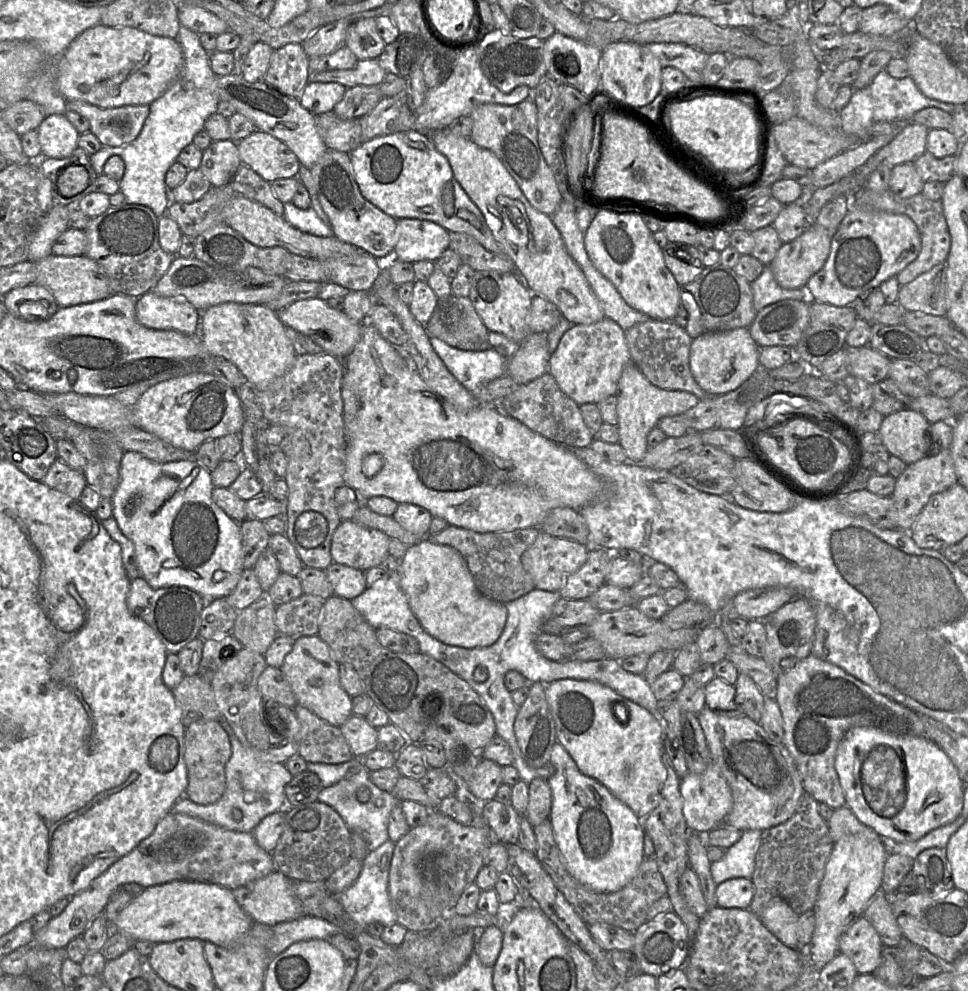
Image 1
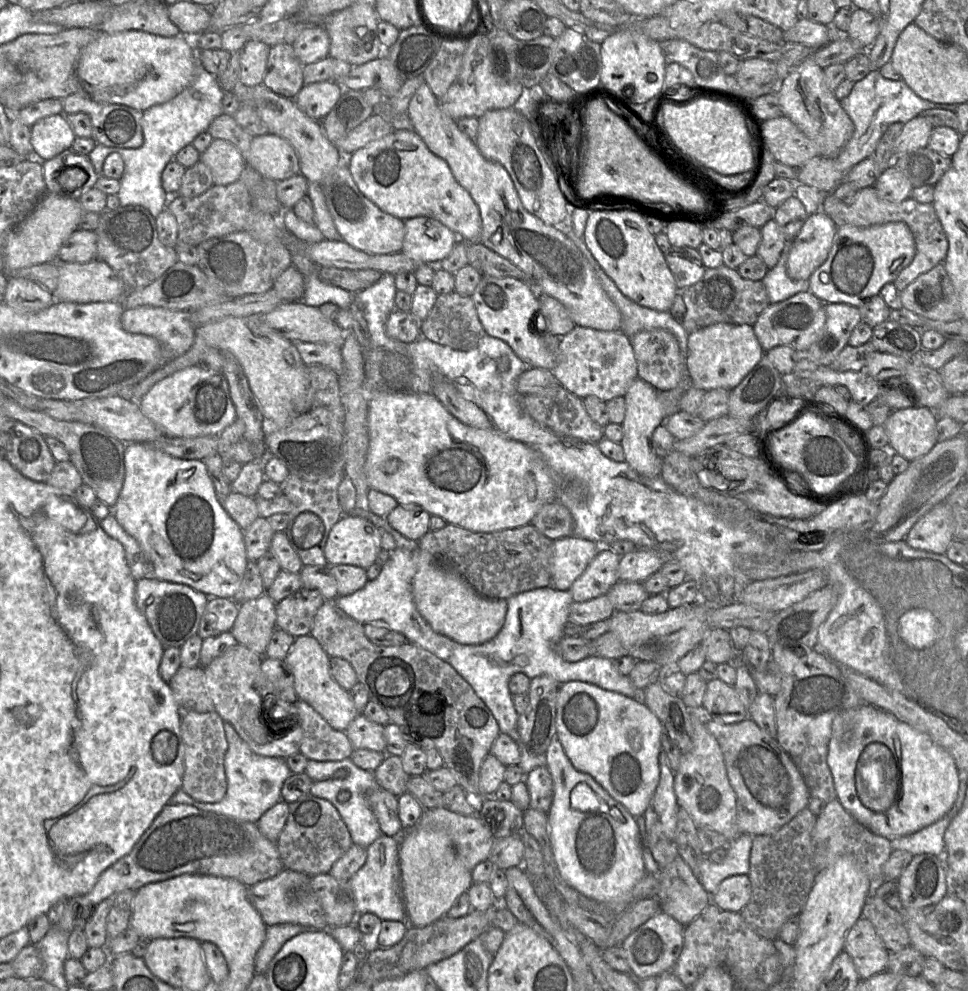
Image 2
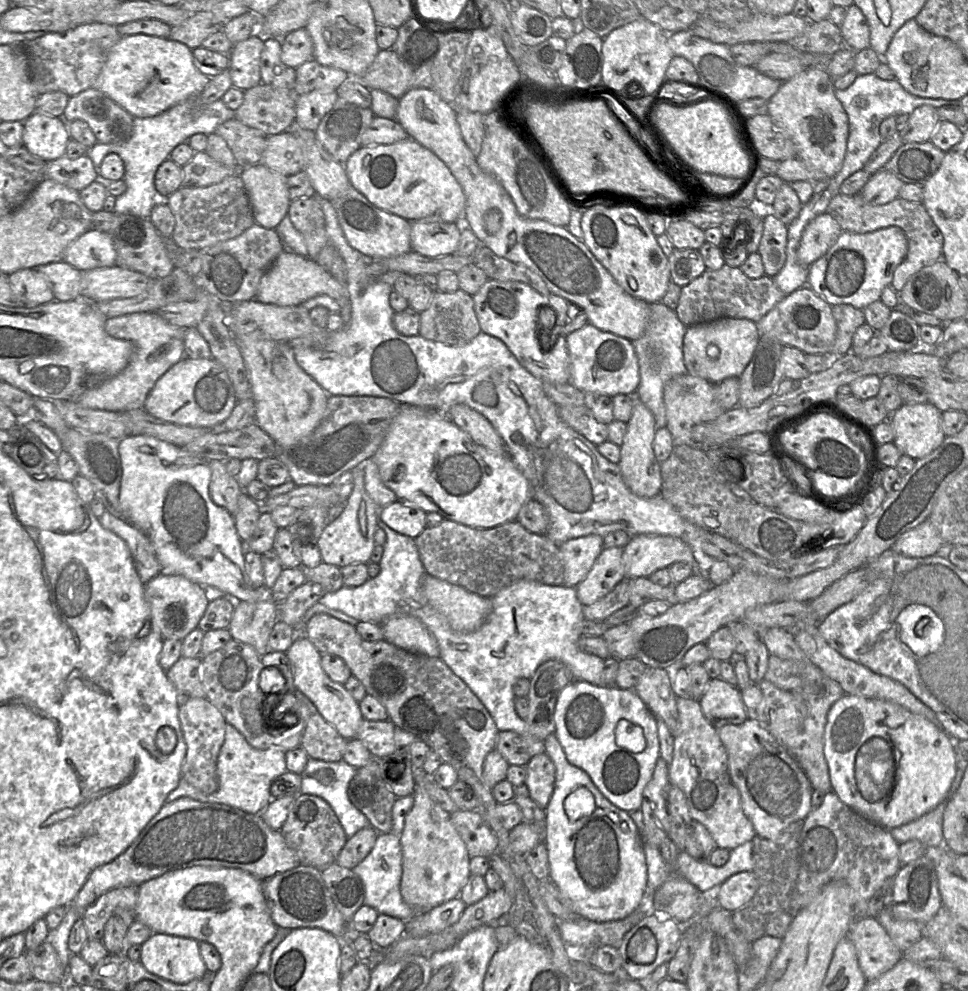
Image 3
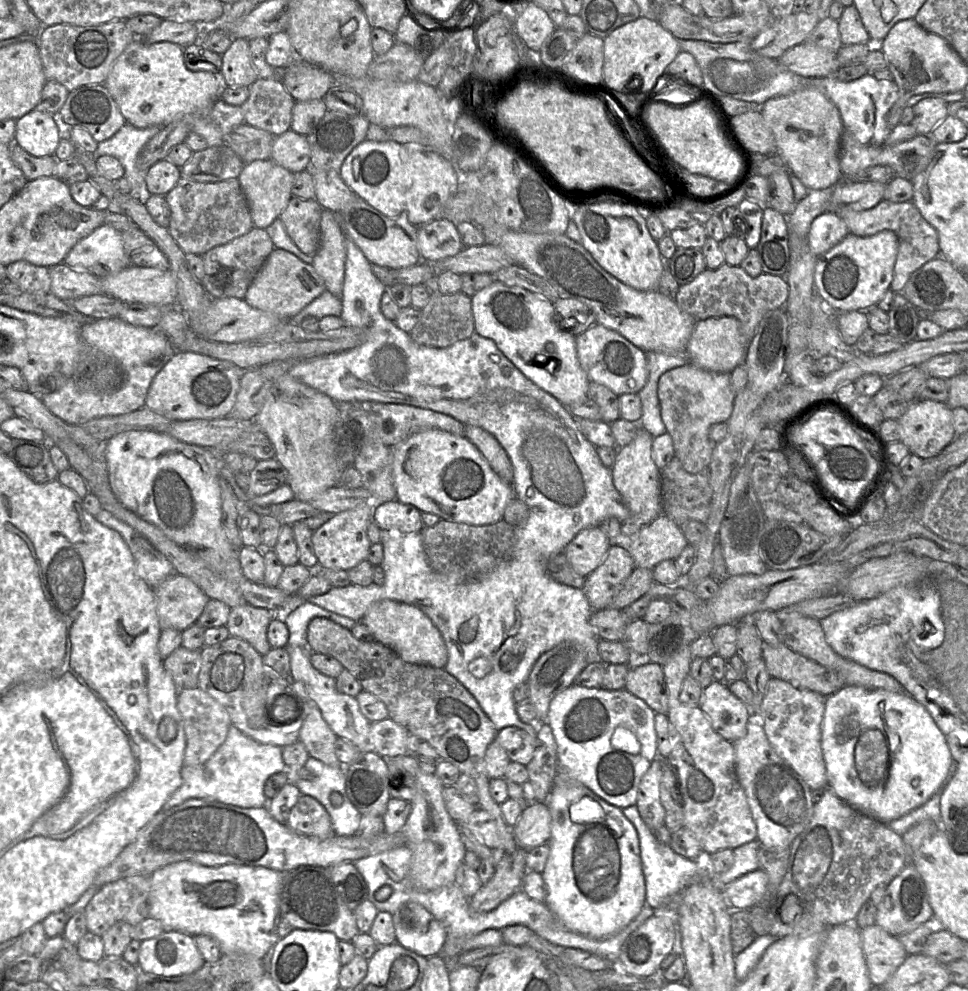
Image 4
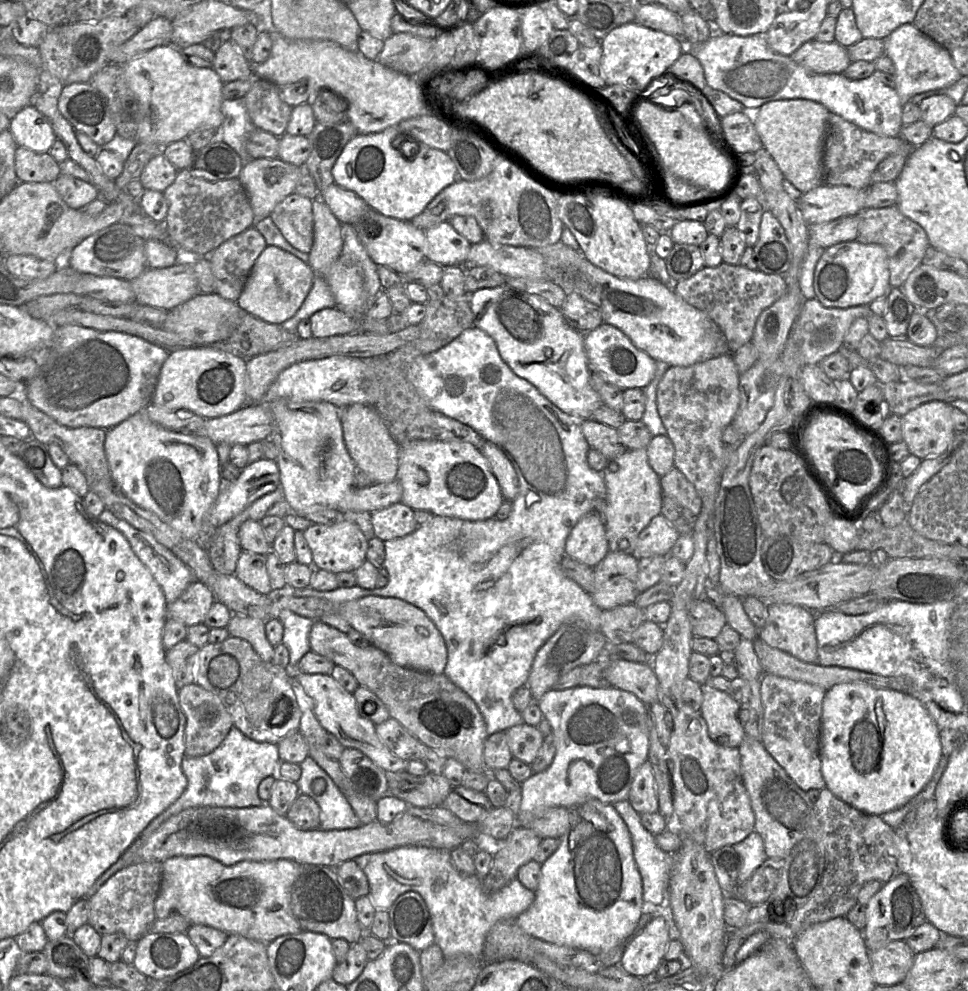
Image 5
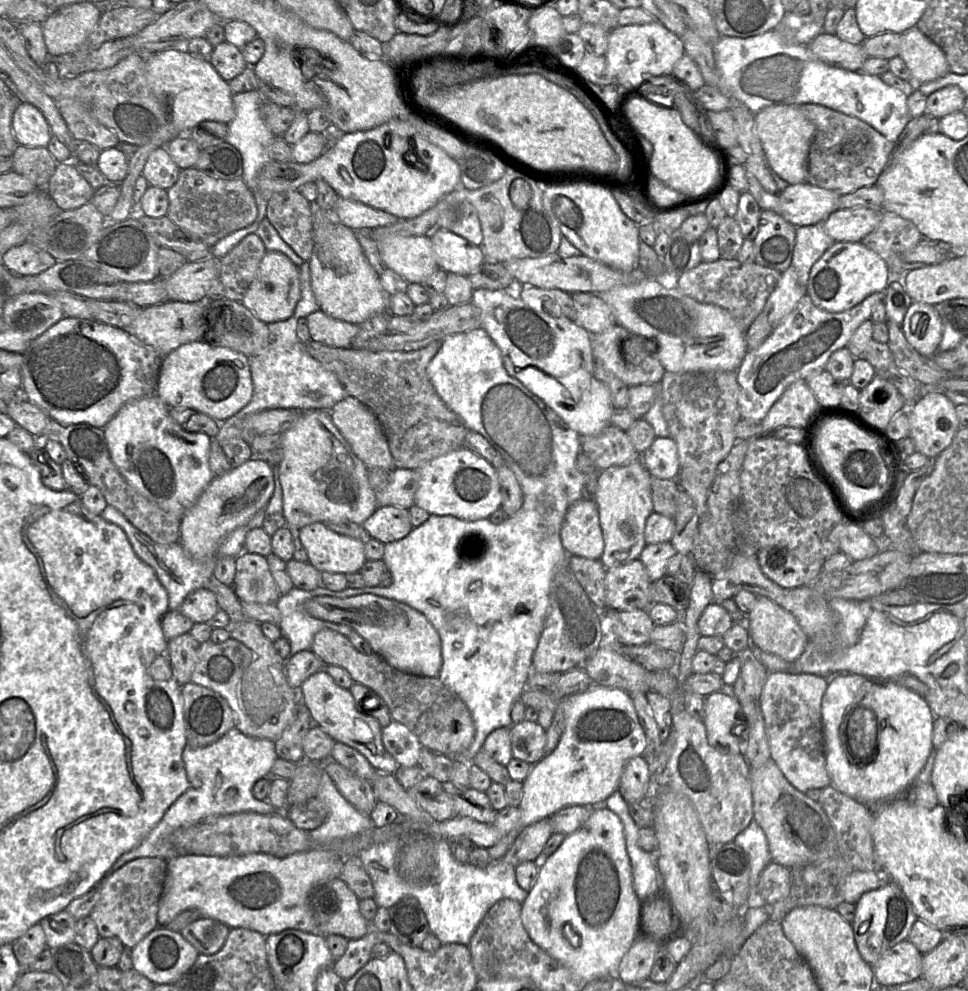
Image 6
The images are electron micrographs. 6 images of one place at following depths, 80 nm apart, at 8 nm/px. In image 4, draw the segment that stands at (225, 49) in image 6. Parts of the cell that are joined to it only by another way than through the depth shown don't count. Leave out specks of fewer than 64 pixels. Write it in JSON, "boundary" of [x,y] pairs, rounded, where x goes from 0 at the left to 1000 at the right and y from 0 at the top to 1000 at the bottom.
{"boundary":[[[245,38],[229,54],[227,72],[232,87],[258,88],[267,79],[259,64],[257,40]]]}

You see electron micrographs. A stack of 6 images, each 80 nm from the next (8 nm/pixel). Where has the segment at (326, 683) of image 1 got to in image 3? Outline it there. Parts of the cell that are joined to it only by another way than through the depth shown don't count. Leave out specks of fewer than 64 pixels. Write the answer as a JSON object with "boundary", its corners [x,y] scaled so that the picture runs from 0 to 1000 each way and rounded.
{"boundary":[[[308,639],[295,660],[302,672],[304,693],[323,708],[333,724],[354,745],[357,747],[368,745],[371,734],[376,727],[371,708],[364,703],[354,690],[340,684],[332,672],[333,659],[315,640]]]}

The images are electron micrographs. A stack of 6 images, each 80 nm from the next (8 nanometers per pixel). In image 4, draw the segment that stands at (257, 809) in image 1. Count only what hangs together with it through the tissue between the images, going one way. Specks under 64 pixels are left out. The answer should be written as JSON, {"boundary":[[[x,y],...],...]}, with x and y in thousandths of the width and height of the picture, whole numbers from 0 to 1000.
{"boundary":[[[239,731],[232,748],[212,771],[189,772],[188,792],[169,810],[167,817],[179,815],[197,805],[250,815],[275,813],[277,806],[273,801],[273,791],[278,783],[293,778],[294,774],[290,754],[264,749]]]}

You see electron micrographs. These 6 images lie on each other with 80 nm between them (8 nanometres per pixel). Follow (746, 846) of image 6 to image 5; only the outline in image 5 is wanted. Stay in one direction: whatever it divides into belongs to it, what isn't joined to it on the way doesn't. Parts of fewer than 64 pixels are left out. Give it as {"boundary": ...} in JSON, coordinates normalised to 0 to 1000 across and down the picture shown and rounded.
{"boundary":[[[780,838],[769,848],[757,854],[765,866],[762,891],[767,892],[793,869],[793,865],[790,860],[788,847]]]}

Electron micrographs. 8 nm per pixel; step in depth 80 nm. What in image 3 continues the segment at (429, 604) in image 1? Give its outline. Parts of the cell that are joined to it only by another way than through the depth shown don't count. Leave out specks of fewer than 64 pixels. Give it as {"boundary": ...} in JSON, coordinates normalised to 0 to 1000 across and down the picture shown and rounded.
{"boundary":[[[442,578],[437,581],[435,592],[443,609],[459,620],[473,638],[493,636],[509,615],[507,602],[486,597]]]}

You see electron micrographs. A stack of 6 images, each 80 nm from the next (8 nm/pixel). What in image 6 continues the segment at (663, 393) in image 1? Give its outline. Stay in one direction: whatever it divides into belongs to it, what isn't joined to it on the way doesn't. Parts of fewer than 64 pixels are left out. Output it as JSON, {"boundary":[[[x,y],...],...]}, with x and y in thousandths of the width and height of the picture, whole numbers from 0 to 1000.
{"boundary":[[[662,463],[646,470],[631,470],[618,478],[614,506],[624,545],[624,555],[619,565],[626,574],[660,564],[668,550],[665,543],[666,529],[676,517],[673,481]]]}

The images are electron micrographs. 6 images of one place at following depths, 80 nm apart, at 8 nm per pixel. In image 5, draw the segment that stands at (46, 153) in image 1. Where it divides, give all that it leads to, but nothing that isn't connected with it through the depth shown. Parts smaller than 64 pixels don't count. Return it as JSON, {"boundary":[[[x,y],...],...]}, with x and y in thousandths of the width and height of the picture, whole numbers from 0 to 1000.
{"boundary":[[[34,106],[19,112],[10,121],[17,145],[37,154],[49,154],[59,140],[51,121]]]}

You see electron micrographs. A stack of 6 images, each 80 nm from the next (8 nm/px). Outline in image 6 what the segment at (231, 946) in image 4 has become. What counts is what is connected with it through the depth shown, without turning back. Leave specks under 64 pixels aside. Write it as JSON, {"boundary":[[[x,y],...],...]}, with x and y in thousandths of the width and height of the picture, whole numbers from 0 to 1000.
{"boundary":[[[325,855],[295,865],[276,861],[224,865],[212,863],[185,863],[173,869],[173,881],[163,915],[163,935],[174,933],[185,921],[205,918],[209,925],[222,927],[237,936],[254,936],[272,945],[305,937],[331,942],[319,916],[319,902],[327,894],[352,886],[355,866],[339,855]]]}

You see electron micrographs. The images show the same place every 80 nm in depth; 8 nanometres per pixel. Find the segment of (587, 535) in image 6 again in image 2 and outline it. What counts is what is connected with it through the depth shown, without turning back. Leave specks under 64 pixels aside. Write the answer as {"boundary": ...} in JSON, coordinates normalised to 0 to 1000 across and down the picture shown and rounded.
{"boundary":[[[594,540],[572,545],[568,592],[588,595],[620,553],[618,548]]]}

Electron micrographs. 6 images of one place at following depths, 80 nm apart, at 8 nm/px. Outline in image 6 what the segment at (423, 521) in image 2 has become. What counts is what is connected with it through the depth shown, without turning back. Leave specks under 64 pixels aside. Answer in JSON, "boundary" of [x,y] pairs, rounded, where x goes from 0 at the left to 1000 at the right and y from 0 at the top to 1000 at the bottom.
{"boundary":[[[407,510],[390,511],[374,531],[396,548],[415,544],[427,534],[423,515]]]}

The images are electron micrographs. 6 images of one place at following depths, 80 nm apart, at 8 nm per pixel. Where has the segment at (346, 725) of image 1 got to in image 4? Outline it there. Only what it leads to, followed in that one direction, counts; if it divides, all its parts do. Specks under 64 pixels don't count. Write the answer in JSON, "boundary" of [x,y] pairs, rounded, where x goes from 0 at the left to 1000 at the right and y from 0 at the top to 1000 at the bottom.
{"boundary":[[[400,725],[382,732],[380,742],[380,754],[382,758],[397,765],[408,765],[409,763],[421,761],[419,746],[420,737]]]}

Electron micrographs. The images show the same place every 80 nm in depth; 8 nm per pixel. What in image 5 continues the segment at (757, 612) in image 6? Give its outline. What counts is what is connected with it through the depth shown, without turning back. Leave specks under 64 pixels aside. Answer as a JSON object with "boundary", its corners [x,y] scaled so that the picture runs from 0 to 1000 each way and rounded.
{"boundary":[[[817,609],[792,610],[791,630],[783,635],[782,644],[827,667],[844,668],[843,619]]]}

